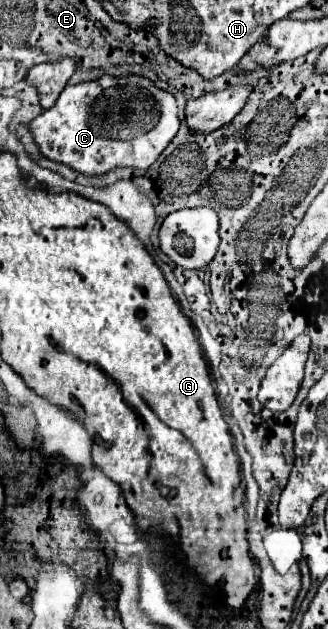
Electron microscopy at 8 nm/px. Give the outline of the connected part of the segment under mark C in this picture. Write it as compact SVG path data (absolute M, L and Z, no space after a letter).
M103 73L93 81L67 85L51 109L31 121L31 133L41 153L83 175L101 175L115 167L147 169L179 131L175 97L143 75L113 77Z

